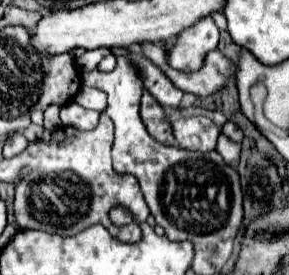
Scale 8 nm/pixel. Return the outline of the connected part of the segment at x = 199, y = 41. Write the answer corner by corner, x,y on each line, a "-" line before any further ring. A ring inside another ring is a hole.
204,17
184,29
168,51
168,63
178,71
196,71
204,63
204,55
216,49
220,31
212,17

